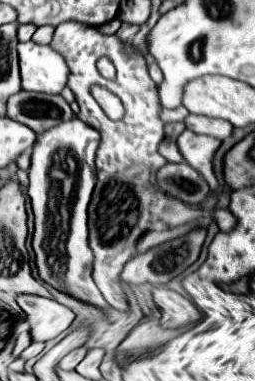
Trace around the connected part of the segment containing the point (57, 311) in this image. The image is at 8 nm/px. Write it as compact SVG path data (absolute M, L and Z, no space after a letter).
M17 296L17 304L27 314L33 342L55 340L71 326L75 318L67 306L41 296Z

